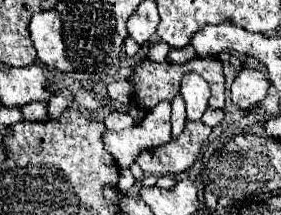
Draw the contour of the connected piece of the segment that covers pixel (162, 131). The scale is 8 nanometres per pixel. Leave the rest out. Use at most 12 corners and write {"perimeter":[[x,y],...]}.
{"perimeter":[[160,102],[140,126],[104,134],[120,168],[142,150],[170,142],[170,102]]}

